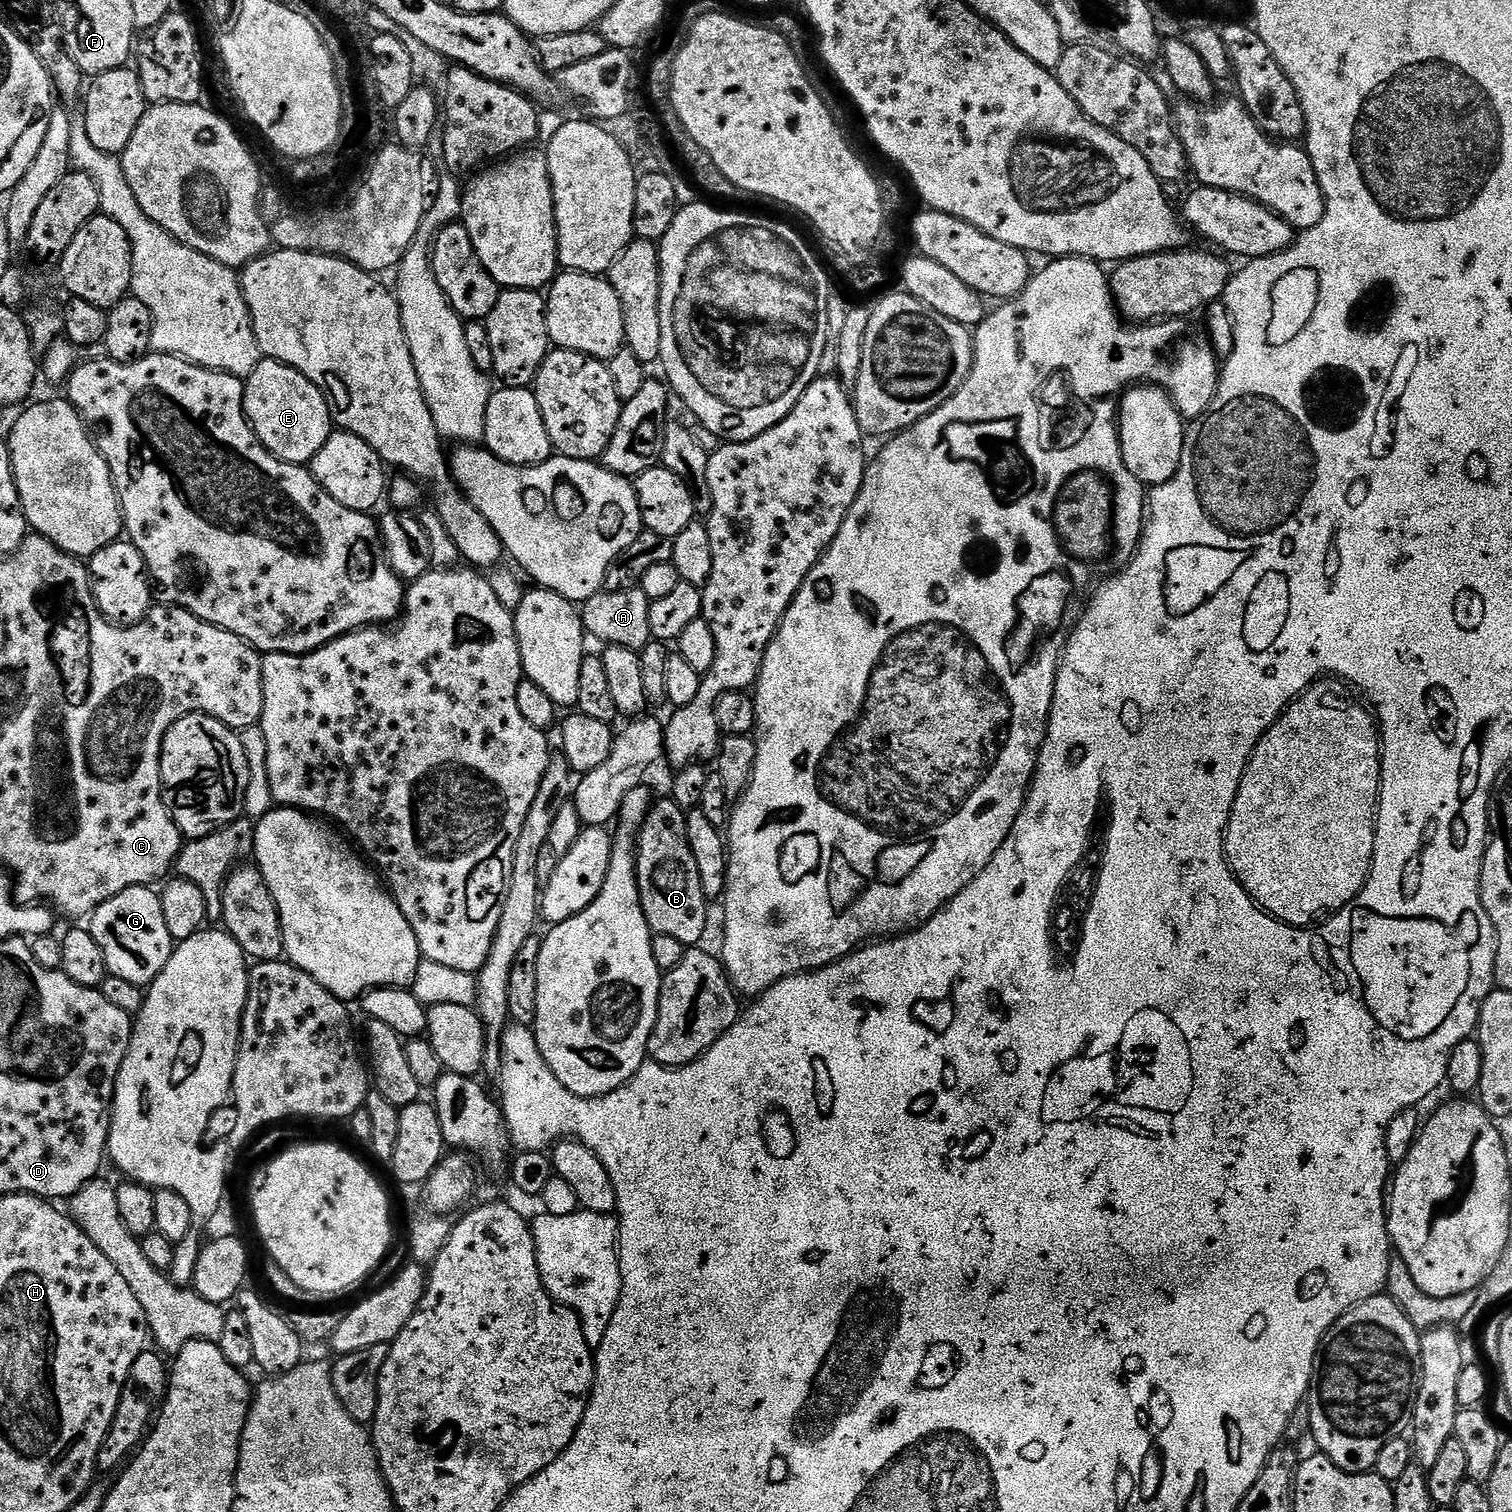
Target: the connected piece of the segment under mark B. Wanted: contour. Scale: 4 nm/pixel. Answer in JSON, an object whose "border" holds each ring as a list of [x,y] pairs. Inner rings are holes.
{"border":[[[671,798],[657,799],[646,814],[644,825],[640,827],[636,838],[636,881],[646,922],[655,935],[667,934],[686,946],[701,943],[700,939],[708,928],[710,901],[702,890],[702,878],[698,878],[698,865],[694,863],[694,854],[690,854],[690,842],[686,838],[685,809],[678,807]]]}

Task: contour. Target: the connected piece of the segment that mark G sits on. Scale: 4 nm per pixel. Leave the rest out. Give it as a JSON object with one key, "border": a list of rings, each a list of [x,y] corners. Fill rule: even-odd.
{"border":[[[148,886],[127,888],[122,890],[122,894],[114,894],[114,898],[102,902],[90,917],[90,931],[102,950],[108,975],[126,982],[141,986],[151,984],[158,974],[162,974],[166,962],[170,962],[172,957],[174,941],[170,930],[166,930],[160,892]]]}

